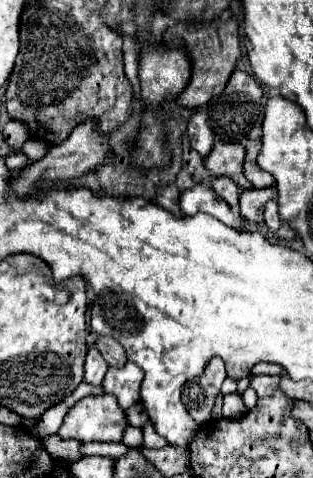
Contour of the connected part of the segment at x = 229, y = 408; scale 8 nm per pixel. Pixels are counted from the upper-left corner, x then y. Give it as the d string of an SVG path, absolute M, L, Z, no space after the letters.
M229 394L223 400L223 416L228 419L239 419L247 412L241 394Z

